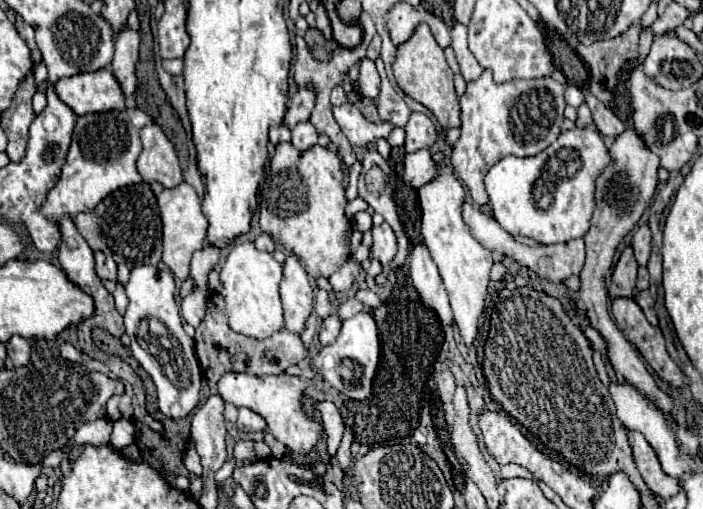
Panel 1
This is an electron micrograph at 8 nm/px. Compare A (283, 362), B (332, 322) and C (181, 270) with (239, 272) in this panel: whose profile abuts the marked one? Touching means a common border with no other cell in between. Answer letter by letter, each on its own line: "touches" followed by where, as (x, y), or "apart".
A: touches (242, 333)
B: apart
C: apart

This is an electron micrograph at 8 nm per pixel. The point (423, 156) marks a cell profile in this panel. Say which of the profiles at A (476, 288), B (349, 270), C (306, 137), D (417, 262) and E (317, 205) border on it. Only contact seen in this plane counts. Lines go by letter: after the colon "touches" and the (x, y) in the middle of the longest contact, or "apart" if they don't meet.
A: touches (436, 173)
B: apart
C: apart
D: apart
E: apart

